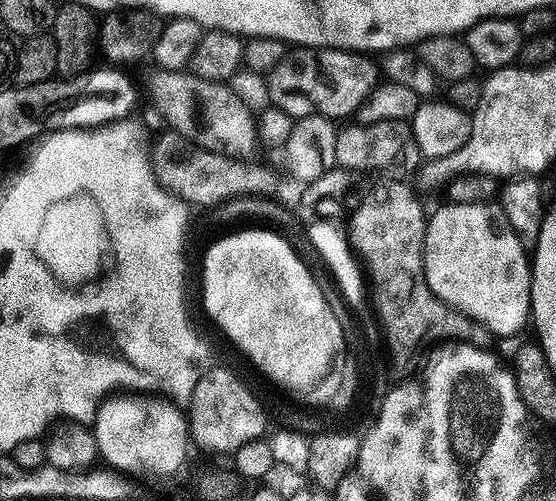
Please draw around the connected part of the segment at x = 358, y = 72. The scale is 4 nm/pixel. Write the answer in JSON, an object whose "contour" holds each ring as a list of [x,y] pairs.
{"contour":[[[300,48],[288,51],[283,61],[266,77],[267,96],[274,107],[292,118],[358,113],[363,99],[380,83],[376,61],[367,54],[342,52],[340,48]]]}

